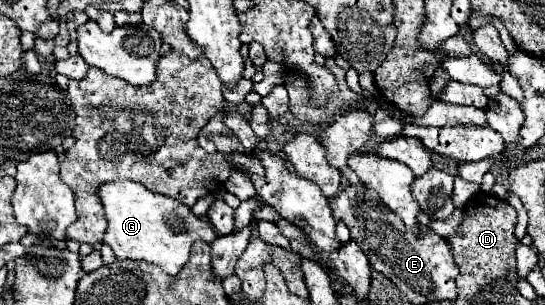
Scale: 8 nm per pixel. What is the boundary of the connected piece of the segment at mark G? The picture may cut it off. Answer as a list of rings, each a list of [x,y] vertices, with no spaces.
[[[113,181],[101,183],[97,195],[103,203],[107,217],[105,243],[113,249],[117,259],[141,259],[159,265],[165,273],[175,275],[187,261],[193,241],[215,241],[215,231],[209,221],[195,217],[187,205],[173,201],[171,197],[153,193],[137,181]]]

